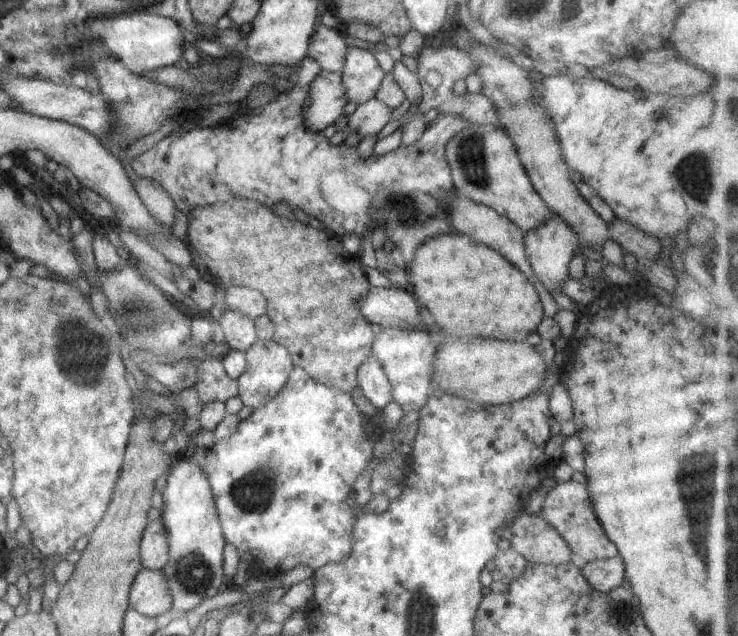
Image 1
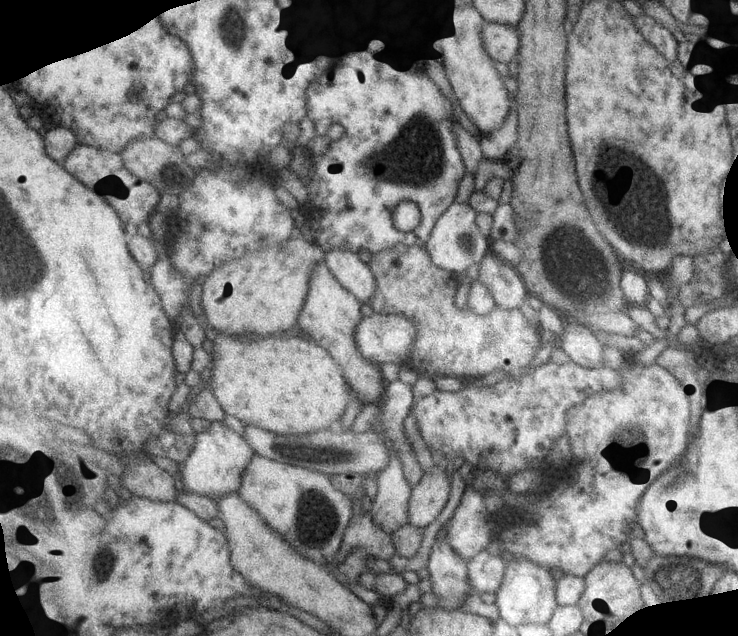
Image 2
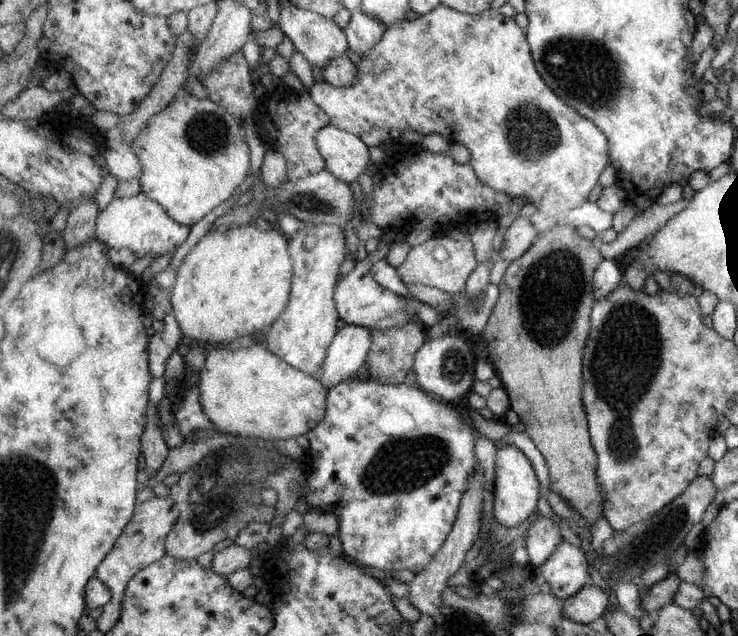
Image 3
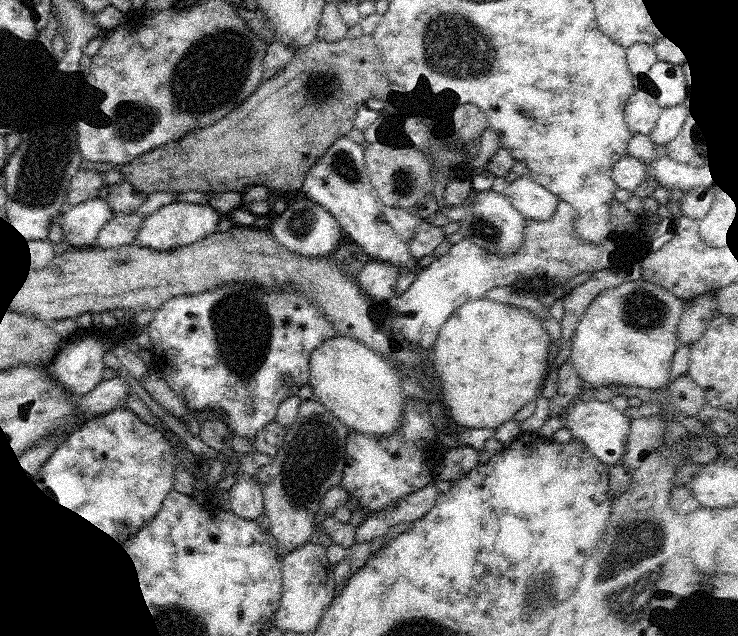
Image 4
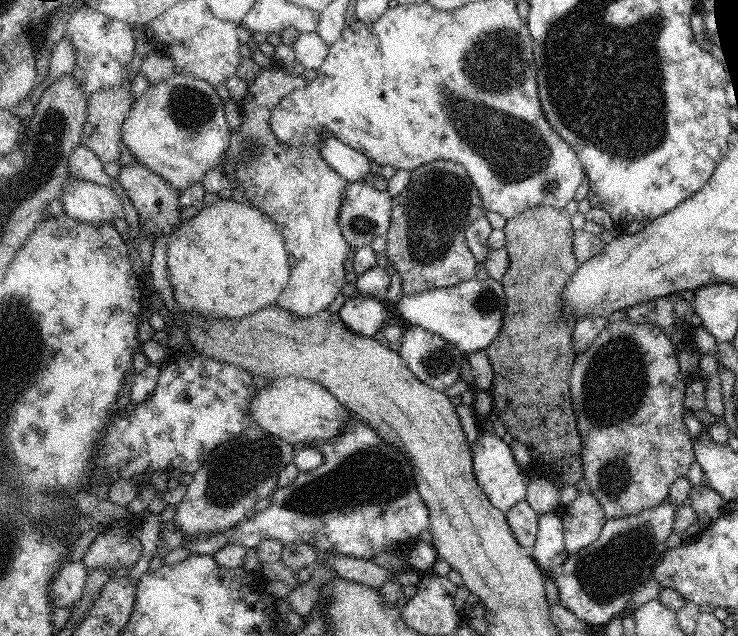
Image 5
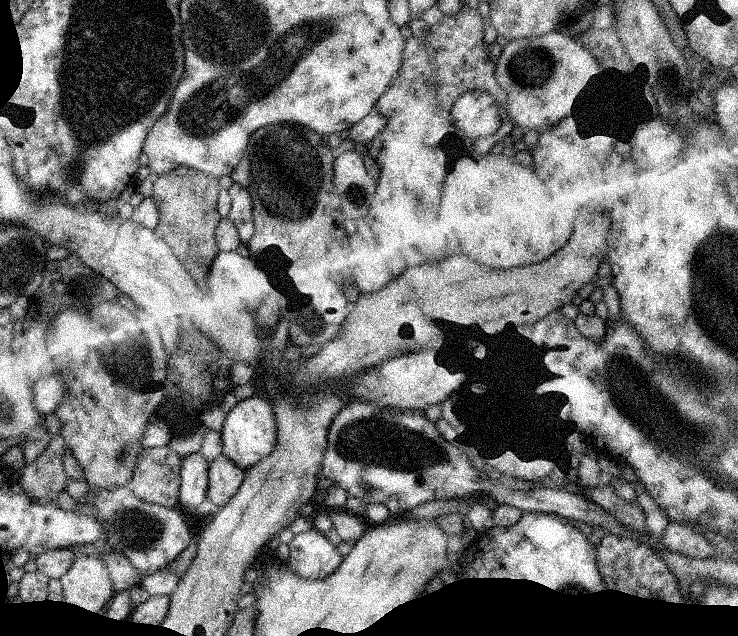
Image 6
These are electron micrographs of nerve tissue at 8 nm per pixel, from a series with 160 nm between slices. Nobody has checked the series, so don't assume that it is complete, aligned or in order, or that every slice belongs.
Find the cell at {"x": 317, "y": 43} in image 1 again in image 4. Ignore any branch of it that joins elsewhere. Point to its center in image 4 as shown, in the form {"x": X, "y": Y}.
{"x": 641, "y": 112}

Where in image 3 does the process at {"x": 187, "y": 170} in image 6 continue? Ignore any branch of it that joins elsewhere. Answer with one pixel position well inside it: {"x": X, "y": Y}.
{"x": 535, "y": 338}

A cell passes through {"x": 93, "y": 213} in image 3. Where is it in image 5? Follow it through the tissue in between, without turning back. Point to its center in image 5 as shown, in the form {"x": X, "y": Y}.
{"x": 82, "y": 163}

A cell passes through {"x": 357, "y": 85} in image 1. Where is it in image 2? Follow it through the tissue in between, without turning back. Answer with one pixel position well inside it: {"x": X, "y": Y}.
{"x": 451, "y": 581}

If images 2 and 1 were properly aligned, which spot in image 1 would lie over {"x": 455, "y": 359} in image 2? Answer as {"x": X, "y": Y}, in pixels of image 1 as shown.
{"x": 298, "y": 254}

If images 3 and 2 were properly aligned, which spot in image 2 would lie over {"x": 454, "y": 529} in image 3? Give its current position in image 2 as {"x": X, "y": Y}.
{"x": 411, "y": 87}

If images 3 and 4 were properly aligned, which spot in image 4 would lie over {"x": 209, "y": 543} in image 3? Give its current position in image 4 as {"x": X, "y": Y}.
{"x": 271, "y": 520}

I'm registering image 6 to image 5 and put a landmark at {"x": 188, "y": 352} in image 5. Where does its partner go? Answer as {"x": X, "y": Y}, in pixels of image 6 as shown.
{"x": 553, "y": 312}

